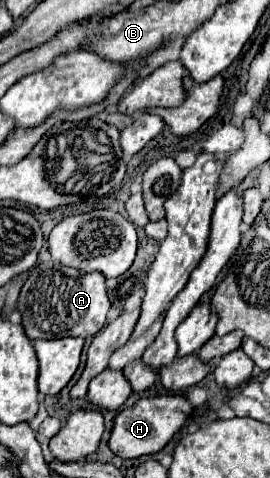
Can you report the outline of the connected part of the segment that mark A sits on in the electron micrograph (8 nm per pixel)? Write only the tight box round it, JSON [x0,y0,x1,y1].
[18,262,110,338]

